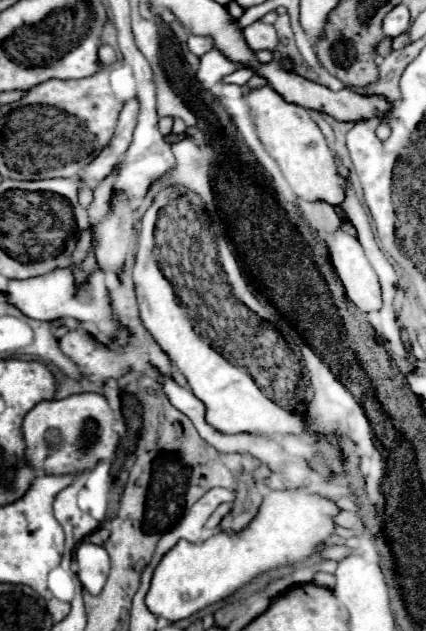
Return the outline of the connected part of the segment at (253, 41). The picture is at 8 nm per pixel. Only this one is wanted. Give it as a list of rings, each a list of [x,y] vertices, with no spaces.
[[[255,20],[247,28],[243,28],[243,38],[249,44],[249,48],[265,48],[265,50],[275,50],[279,38],[273,28],[273,24],[265,24],[263,20]]]

